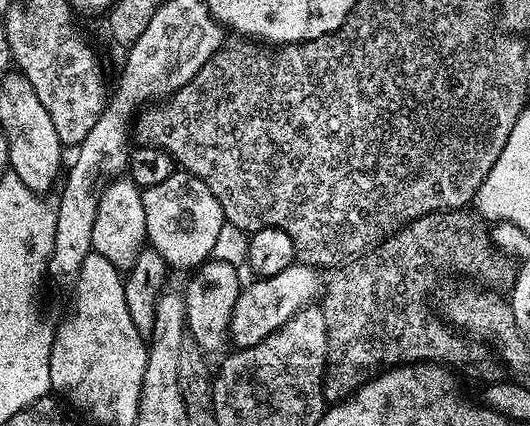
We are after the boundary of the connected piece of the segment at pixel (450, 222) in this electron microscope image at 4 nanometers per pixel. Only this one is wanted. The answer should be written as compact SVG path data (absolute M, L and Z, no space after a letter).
M468 208L449 209L418 217L380 241L374 249L332 268L327 290L321 298L327 332L327 366L323 372L324 402L344 401L366 381L373 380L386 369L393 369L397 365L442 363L458 371L464 378L472 377L482 383L504 380L505 366L492 346L480 343L470 336L460 335L450 324L443 325L437 316L431 315L425 303L439 279L439 273L493 274L497 267L493 253L495 251L490 230L475 211Z

